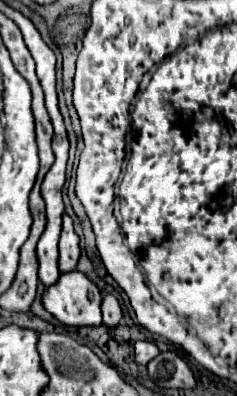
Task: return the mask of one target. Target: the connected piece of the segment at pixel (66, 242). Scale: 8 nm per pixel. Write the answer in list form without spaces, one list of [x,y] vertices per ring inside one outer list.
[[[64,214],[64,226],[60,236],[60,272],[72,272],[76,270],[80,260],[80,240],[74,232],[72,218]]]

